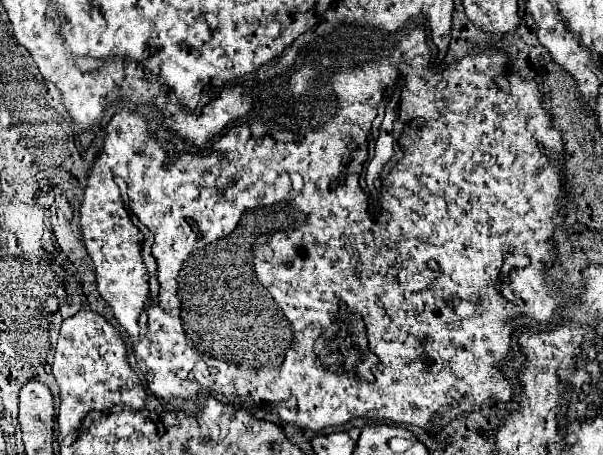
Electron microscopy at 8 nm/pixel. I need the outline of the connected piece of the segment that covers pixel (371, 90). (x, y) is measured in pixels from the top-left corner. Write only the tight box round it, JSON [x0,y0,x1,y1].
[80,27,564,431]

